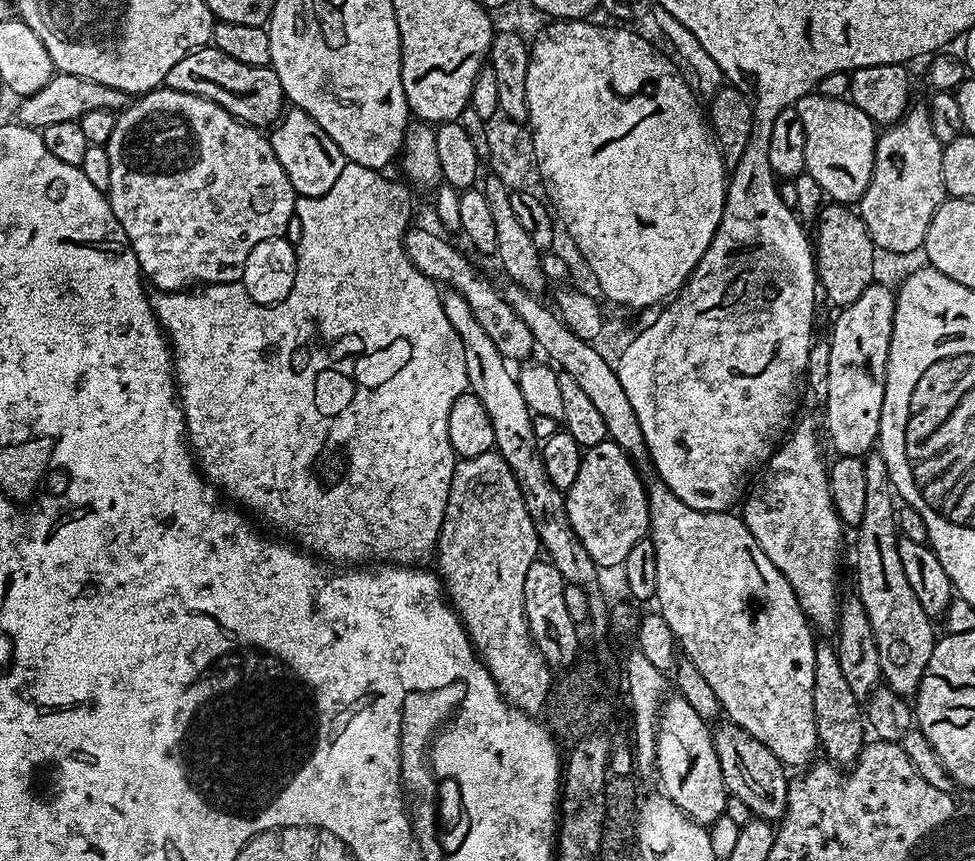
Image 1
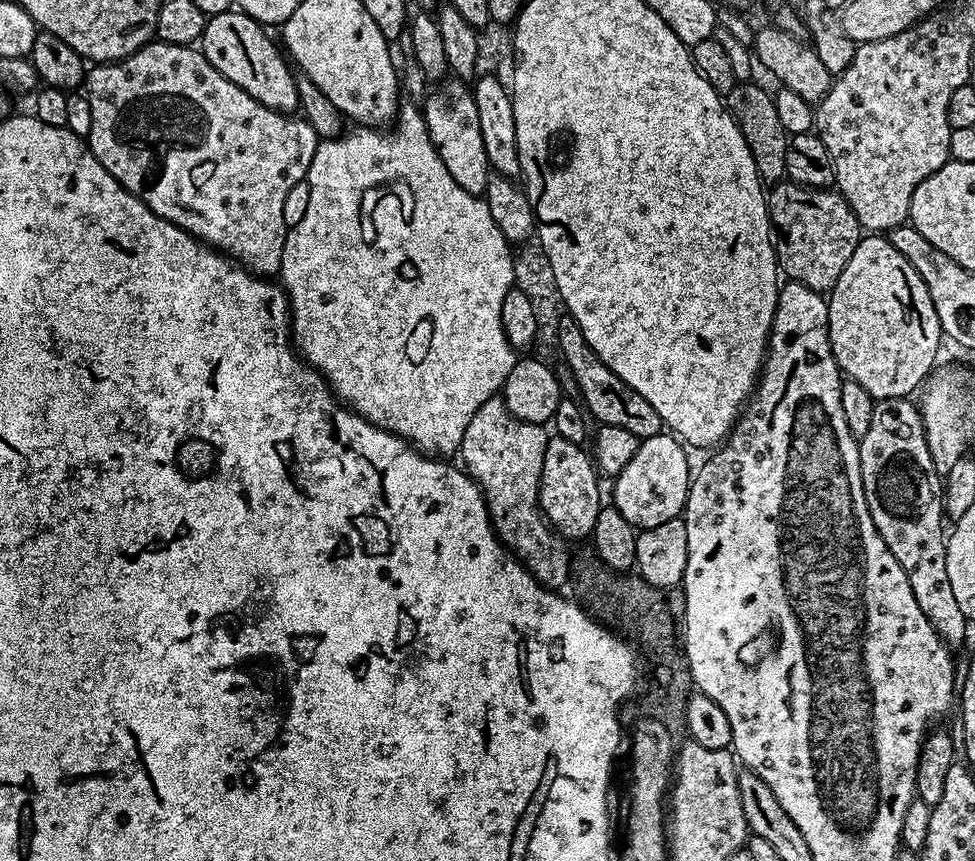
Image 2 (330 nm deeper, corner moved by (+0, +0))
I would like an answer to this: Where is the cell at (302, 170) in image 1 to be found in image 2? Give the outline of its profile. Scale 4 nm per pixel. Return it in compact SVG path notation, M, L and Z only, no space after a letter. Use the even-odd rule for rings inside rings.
M233 10L209 16L198 44L210 66L230 78L234 86L246 90L250 98L262 102L262 106L276 109L277 112L295 113L300 106L296 76L288 69L289 61L285 53L278 44L276 49L275 42L264 32L267 32L265 25L259 24L253 16Z

